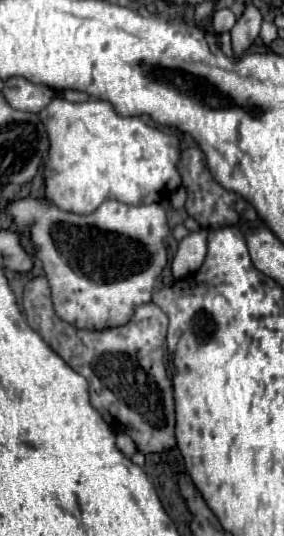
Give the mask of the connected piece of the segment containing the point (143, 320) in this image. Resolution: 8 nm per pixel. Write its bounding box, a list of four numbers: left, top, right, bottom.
[23,277,175,455]

